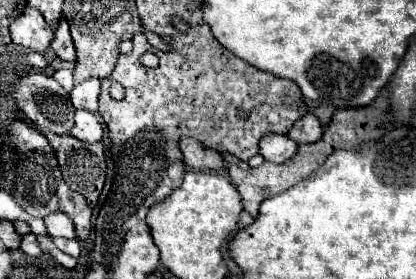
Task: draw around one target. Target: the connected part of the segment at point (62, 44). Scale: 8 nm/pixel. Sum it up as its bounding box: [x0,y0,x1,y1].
[52,18,76,60]

